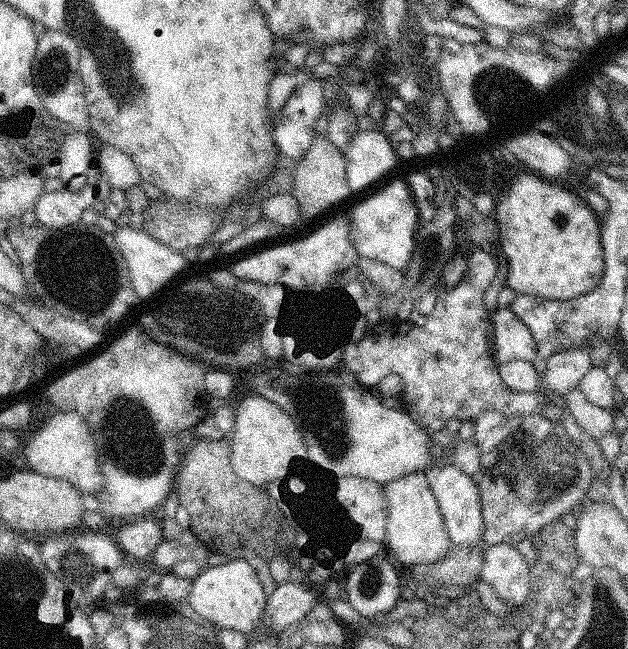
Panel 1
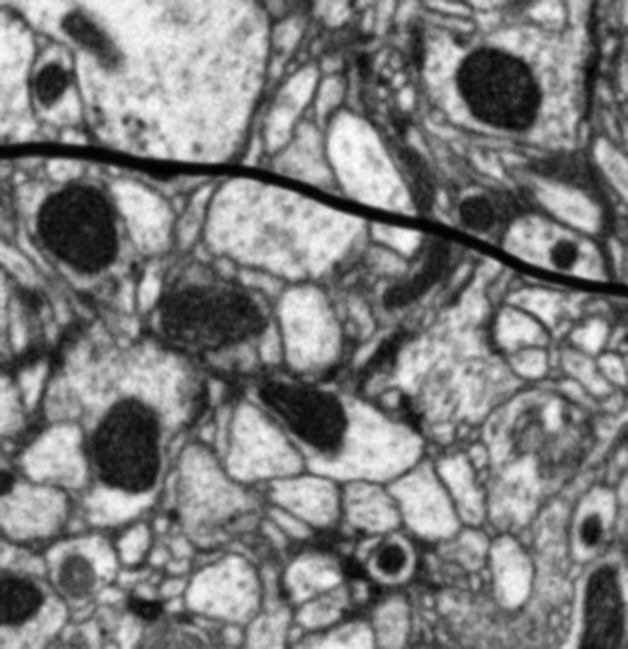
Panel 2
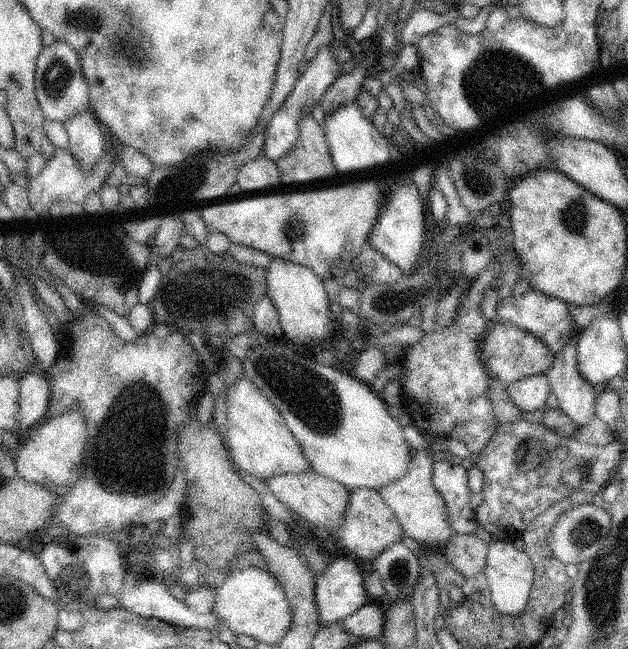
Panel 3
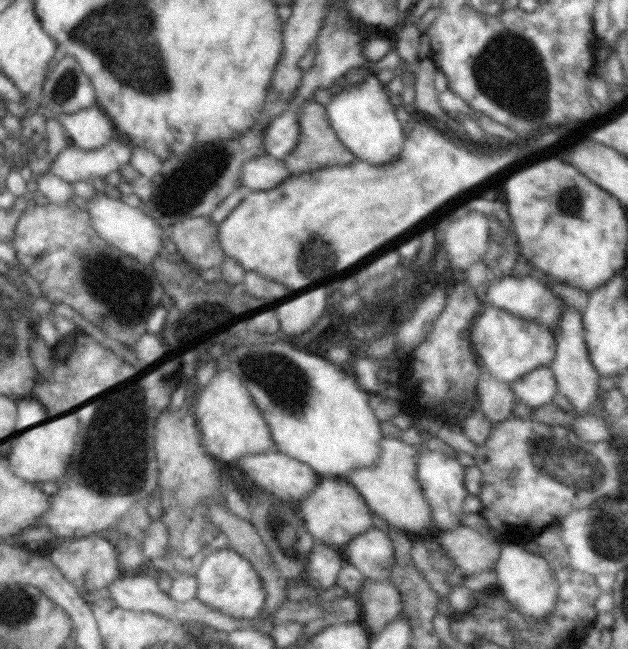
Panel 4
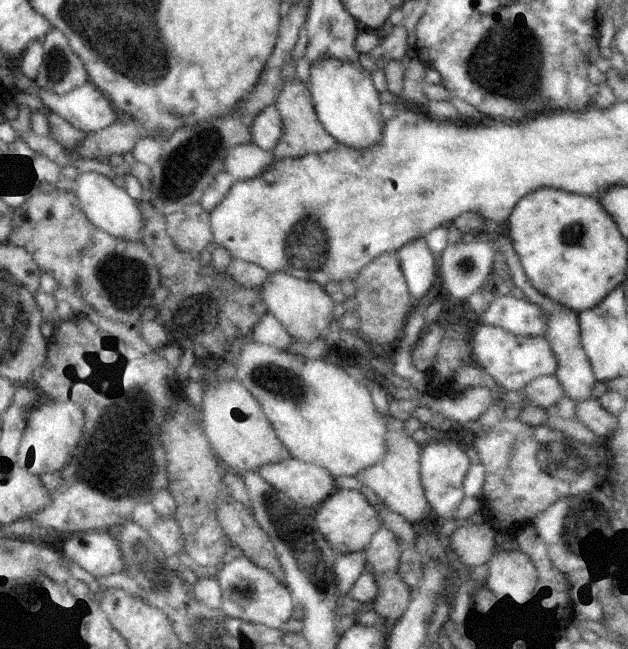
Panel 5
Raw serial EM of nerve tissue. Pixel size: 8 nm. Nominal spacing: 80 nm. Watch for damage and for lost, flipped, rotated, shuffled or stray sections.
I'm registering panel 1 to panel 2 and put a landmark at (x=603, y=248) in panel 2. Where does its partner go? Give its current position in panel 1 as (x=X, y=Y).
(x=601, y=215)

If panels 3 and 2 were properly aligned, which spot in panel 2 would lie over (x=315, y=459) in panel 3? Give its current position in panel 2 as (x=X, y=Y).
(x=305, y=460)

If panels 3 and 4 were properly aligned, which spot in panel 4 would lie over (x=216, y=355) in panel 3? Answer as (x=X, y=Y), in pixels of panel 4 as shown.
(x=206, y=360)

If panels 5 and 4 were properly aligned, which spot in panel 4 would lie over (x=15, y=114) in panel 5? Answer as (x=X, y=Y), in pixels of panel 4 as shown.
(x=23, y=128)

